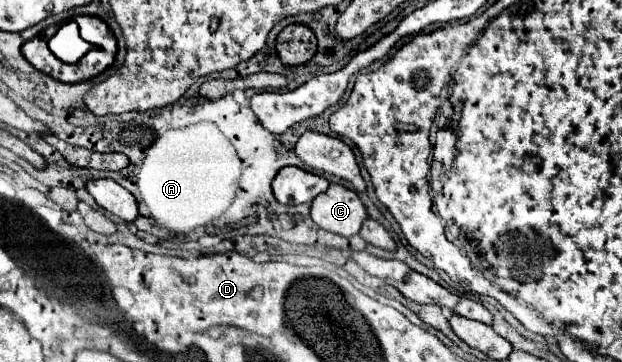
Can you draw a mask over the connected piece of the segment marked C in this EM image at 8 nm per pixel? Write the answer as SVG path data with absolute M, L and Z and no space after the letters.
M330 185L312 201L310 217L324 231L352 237L360 231L368 215L366 207L354 191L342 185Z

